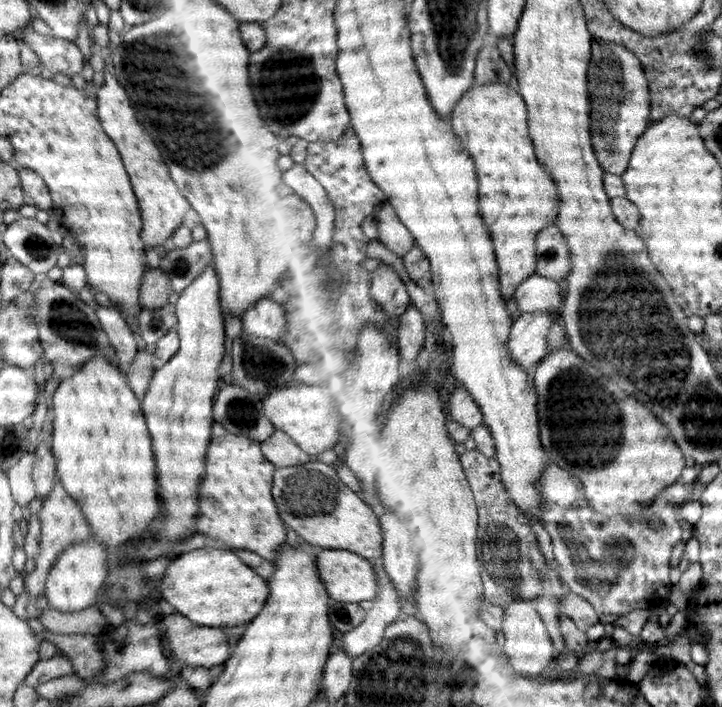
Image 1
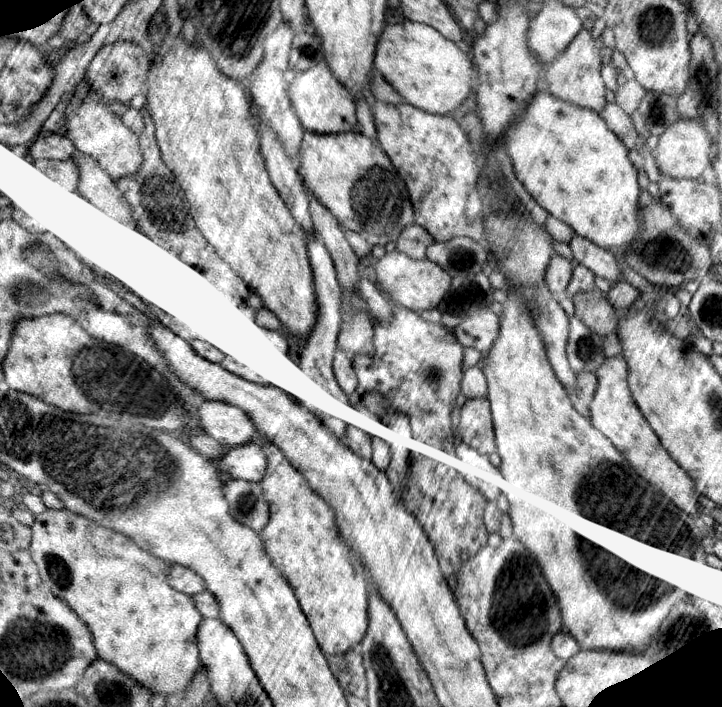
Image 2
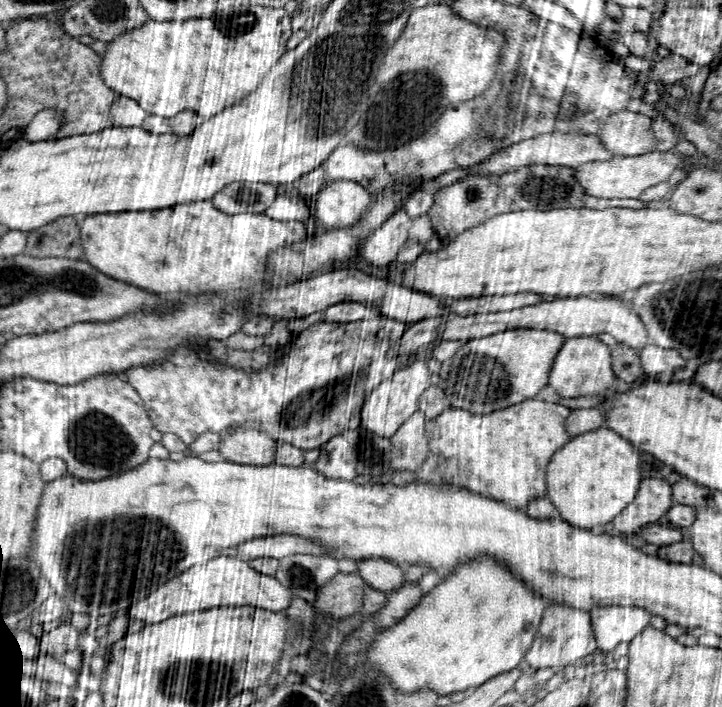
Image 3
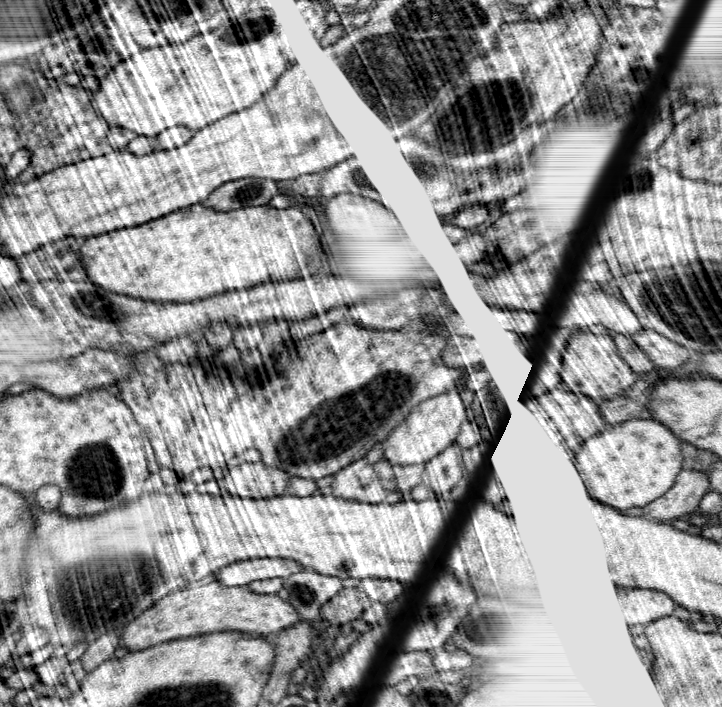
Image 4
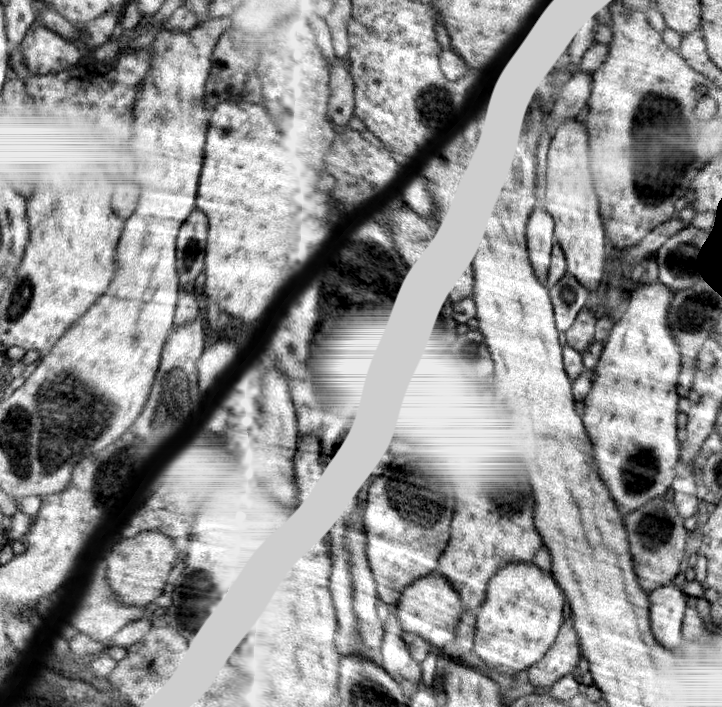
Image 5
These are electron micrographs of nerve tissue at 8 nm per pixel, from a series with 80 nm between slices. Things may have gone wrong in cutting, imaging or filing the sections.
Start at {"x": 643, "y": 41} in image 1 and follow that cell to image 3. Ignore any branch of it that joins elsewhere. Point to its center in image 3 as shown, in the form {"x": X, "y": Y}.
{"x": 44, "y": 68}

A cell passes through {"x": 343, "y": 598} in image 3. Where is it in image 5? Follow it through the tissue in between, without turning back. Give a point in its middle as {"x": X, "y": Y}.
{"x": 582, "y": 333}

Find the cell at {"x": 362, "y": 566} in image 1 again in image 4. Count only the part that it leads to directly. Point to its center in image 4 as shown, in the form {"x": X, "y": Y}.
{"x": 596, "y": 369}

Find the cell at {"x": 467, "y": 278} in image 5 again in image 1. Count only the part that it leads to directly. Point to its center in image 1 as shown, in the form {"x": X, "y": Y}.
{"x": 299, "y": 222}

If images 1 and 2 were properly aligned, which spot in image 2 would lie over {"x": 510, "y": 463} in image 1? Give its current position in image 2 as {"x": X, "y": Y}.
{"x": 172, "y": 337}

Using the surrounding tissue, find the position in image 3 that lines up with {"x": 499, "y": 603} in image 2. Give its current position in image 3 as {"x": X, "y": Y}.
{"x": 106, "y": 422}

